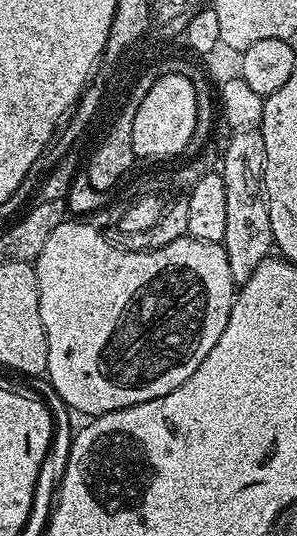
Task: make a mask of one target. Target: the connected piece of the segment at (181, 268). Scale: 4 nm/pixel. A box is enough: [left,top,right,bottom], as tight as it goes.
[34,220,237,416]

